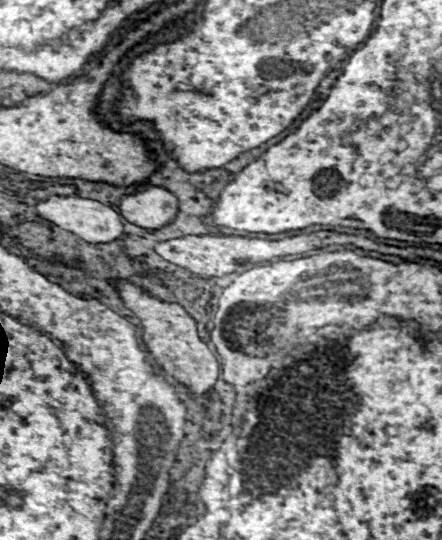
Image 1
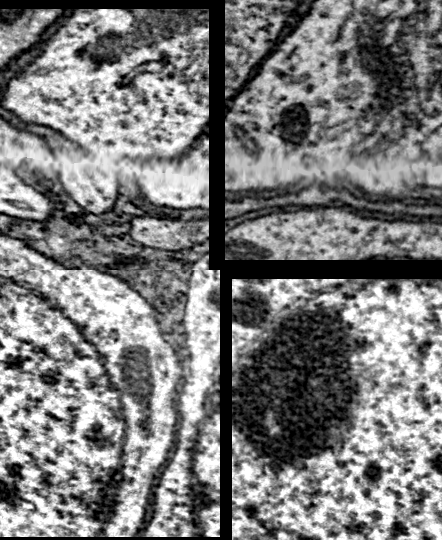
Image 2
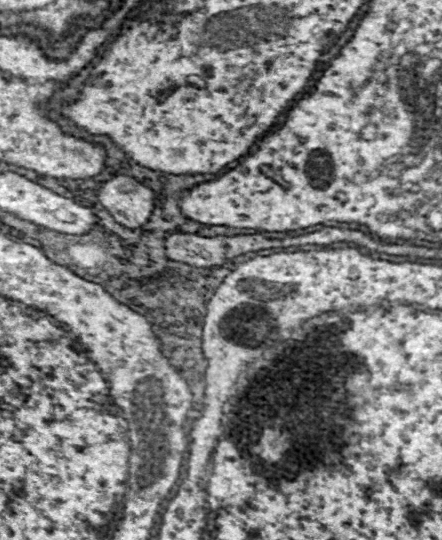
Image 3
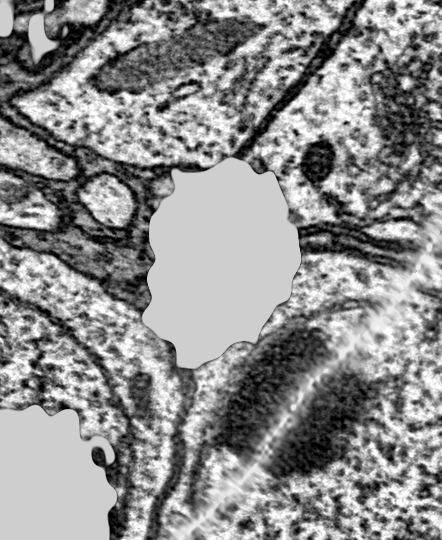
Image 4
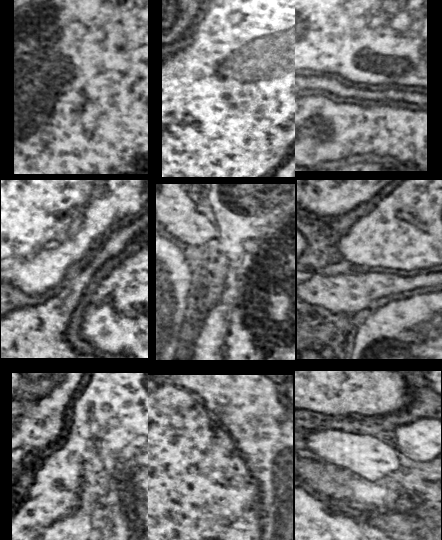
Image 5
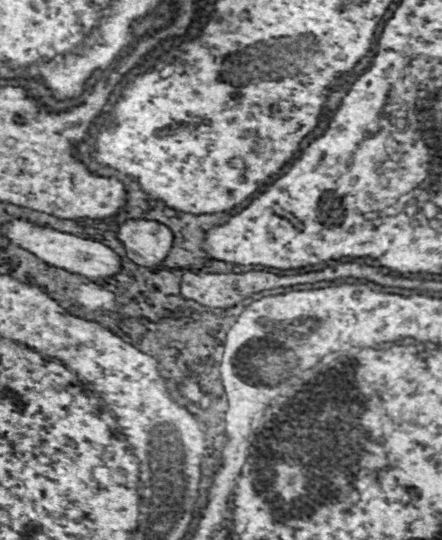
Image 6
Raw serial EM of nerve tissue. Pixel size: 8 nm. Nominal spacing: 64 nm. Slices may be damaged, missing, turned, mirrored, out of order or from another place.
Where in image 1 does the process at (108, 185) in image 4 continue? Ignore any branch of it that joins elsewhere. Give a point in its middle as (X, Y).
(152, 208)

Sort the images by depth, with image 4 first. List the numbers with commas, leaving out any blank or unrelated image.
4, 2, 3, 6, 5, 1

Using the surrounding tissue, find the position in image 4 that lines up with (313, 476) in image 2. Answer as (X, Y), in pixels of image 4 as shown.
(312, 489)

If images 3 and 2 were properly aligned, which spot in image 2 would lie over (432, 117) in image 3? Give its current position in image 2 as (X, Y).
(404, 75)

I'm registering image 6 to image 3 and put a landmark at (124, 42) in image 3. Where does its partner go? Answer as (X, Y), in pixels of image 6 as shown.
(132, 81)

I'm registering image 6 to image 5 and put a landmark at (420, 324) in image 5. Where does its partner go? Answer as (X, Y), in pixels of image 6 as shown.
(295, 323)

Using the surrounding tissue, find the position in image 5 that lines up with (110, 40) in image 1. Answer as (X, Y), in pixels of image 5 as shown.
(91, 261)

